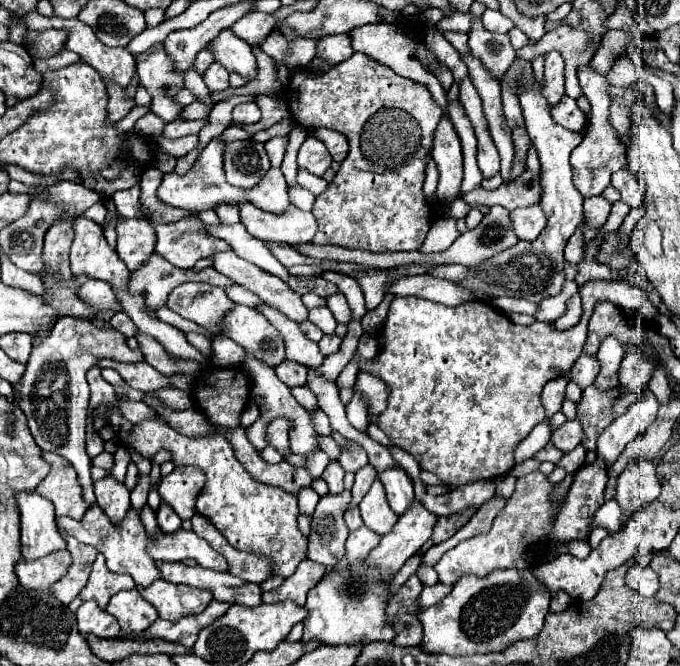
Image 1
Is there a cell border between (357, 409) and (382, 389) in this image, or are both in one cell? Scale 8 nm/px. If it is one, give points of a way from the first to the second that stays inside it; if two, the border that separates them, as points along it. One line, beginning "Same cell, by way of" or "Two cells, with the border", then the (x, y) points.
Two cells, with the border (356, 386), (357, 389), (361, 391), (363, 395), (365, 395), (365, 397), (368, 397), (369, 416)

